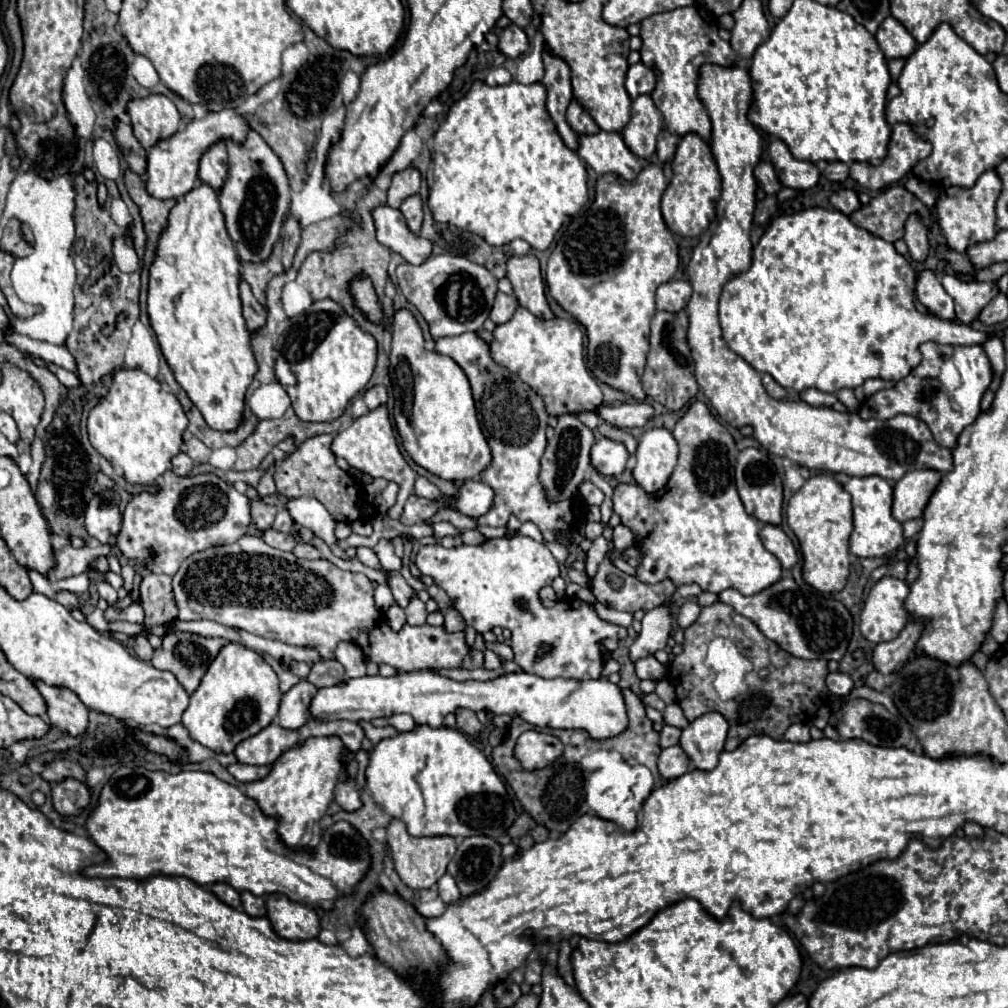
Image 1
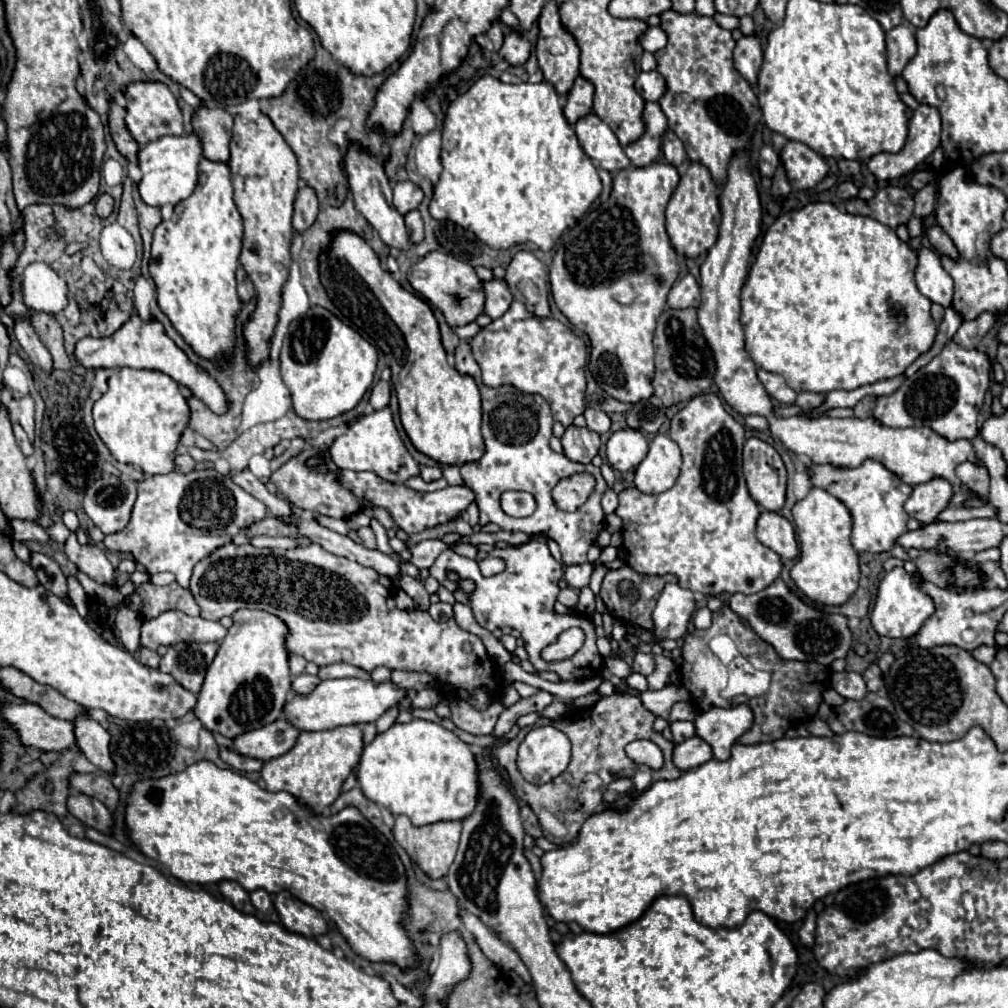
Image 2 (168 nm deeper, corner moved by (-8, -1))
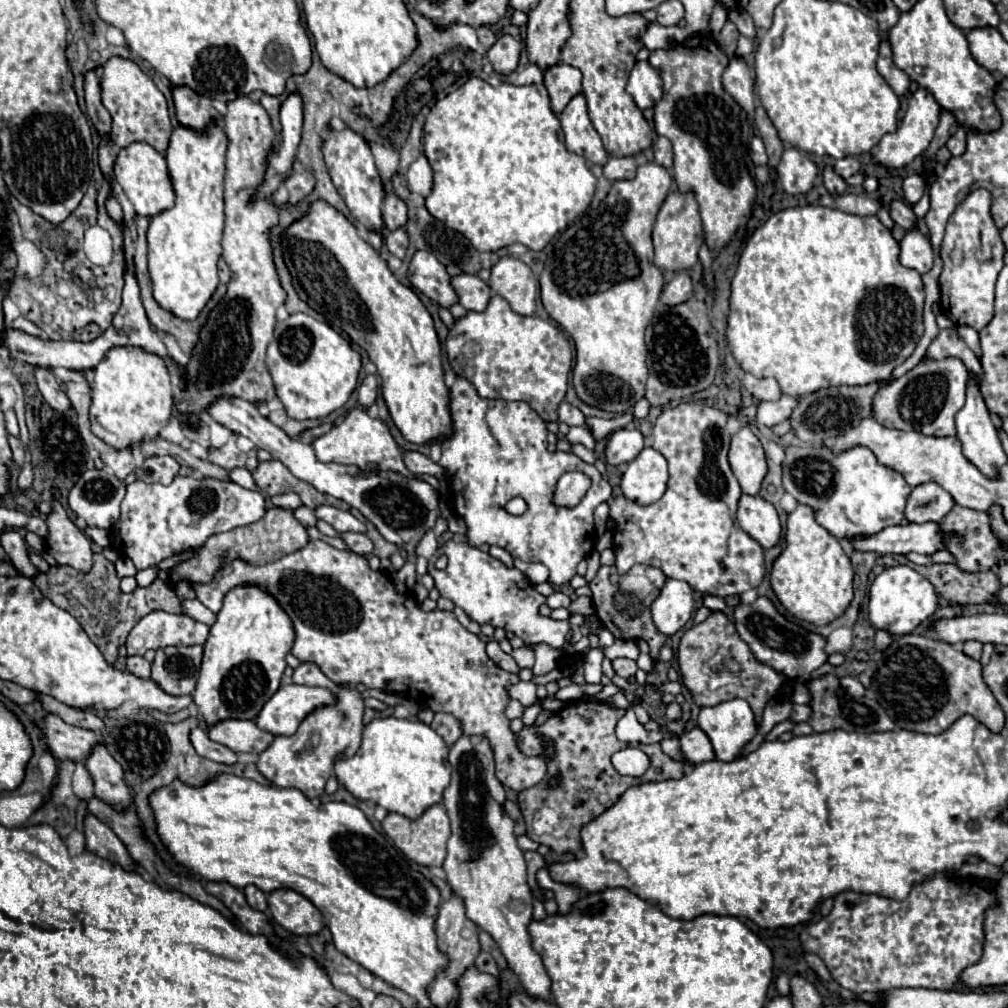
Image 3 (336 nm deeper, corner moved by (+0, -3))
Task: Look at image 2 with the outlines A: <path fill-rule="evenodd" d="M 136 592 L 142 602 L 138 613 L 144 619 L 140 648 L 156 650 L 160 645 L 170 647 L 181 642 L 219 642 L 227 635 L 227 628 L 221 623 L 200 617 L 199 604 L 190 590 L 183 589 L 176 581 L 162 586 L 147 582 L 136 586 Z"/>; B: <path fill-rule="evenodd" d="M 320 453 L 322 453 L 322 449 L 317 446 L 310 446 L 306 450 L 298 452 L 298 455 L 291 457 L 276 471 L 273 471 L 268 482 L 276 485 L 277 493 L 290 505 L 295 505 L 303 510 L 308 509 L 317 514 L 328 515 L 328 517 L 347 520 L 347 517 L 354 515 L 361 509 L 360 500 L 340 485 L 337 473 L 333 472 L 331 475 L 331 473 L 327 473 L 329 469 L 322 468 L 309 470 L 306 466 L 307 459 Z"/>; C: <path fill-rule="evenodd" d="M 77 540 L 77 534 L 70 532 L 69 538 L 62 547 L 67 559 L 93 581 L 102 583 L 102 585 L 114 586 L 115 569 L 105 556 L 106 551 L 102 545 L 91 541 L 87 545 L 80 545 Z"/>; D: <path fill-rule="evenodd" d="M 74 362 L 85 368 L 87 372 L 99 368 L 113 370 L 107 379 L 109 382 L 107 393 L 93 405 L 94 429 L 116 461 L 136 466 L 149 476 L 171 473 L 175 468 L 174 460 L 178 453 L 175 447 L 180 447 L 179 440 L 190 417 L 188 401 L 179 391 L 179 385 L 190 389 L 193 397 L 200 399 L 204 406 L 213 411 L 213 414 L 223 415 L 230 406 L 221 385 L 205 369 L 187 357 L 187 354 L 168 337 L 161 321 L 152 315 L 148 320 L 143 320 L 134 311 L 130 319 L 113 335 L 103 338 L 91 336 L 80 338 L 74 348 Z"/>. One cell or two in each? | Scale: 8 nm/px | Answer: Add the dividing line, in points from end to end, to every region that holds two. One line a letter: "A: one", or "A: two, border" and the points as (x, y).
A: two, border (199, 616), (188, 614), (182, 610), (170, 609), (161, 612), (153, 618), (144, 620)
B: one
C: one
D: two, border (113, 371), (123, 365), (160, 370), (166, 373), (178, 385)

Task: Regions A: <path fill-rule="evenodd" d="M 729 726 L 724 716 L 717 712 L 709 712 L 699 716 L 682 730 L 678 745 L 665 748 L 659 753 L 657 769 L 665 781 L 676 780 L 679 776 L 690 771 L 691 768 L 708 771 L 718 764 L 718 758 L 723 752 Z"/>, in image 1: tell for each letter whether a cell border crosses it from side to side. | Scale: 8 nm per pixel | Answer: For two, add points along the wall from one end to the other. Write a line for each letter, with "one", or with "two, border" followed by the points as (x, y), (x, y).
A: two, border (677, 745), (687, 756), (691, 767)

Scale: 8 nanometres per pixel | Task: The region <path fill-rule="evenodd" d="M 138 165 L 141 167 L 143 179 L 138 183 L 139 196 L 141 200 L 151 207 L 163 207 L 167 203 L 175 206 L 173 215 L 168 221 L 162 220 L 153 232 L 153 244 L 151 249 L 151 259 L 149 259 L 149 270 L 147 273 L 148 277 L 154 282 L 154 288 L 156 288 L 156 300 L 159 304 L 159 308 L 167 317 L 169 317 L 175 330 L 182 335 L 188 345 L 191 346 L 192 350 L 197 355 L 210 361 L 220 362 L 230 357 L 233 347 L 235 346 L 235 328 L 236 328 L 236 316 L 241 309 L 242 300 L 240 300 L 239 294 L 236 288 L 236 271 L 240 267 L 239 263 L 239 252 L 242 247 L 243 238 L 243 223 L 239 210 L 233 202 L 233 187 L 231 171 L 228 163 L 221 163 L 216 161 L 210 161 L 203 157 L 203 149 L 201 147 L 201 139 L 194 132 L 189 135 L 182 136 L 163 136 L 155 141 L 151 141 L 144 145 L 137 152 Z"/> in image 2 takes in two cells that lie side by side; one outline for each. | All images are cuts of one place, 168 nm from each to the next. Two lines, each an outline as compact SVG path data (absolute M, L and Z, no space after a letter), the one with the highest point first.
M194 132L182 136L163 136L144 145L137 152L138 165L143 179L138 183L141 200L151 207L163 207L167 203L177 205L194 191L198 181L198 165L203 157L201 139Z
M202 157L198 165L198 181L192 194L175 205L168 221L162 220L153 232L148 277L154 282L159 308L169 317L175 330L182 335L197 355L220 362L230 357L235 346L236 316L242 300L236 288L236 271L240 267L239 252L242 247L243 223L233 202L231 171L228 163L210 161Z

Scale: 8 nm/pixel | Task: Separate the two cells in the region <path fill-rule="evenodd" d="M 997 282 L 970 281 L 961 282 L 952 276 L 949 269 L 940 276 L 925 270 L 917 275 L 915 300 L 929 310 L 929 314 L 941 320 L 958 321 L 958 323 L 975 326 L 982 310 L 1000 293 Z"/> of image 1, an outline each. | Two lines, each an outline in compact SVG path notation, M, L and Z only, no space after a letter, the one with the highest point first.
M949 269L939 276L941 285L954 300L958 323L975 326L982 310L1000 293L997 282L961 282Z
M925 270L917 275L915 300L929 310L929 314L941 320L957 321L954 300L945 292L939 276Z

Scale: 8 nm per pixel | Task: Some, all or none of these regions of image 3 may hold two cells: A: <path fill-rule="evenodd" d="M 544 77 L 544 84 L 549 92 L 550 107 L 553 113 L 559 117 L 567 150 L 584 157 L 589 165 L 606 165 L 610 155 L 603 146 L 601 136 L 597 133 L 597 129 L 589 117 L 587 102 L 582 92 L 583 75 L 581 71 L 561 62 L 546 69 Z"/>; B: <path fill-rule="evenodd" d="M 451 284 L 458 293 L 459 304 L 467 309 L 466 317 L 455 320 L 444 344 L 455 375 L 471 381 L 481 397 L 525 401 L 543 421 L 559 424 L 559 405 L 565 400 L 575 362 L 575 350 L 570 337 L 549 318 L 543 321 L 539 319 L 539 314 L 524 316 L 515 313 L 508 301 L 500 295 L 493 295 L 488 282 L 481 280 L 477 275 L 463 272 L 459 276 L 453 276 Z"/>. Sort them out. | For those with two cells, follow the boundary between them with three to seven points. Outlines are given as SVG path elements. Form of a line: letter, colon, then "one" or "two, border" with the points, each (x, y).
A: two, border (582, 92), (576, 95), (557, 115)
B: two, border (492, 294), (483, 310), (469, 310), (467, 312)

